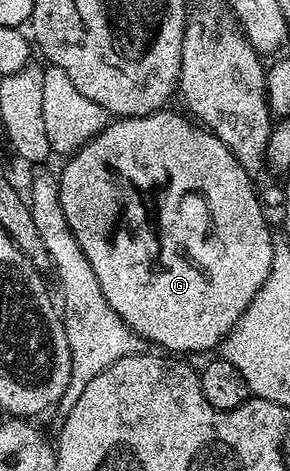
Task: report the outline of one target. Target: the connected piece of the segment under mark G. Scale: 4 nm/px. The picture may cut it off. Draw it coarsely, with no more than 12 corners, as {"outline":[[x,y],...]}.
{"outline":[[176,112],[65,159],[101,294],[215,349],[272,272],[253,177]]}

